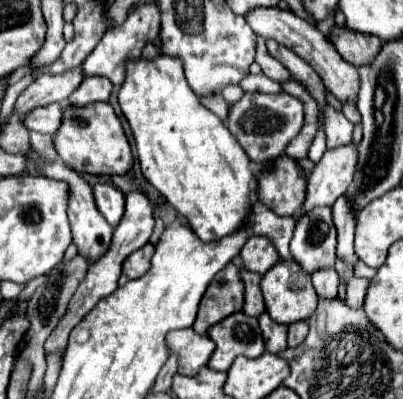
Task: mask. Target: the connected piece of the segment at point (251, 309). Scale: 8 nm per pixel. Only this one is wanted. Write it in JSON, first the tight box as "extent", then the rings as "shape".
{"extent":[241,270,265,318],"shape":[[[241,270],[243,274],[243,282],[245,282],[245,306],[243,312],[251,318],[259,318],[259,314],[265,312],[265,302],[263,302],[263,294],[259,288],[259,274],[251,274],[247,270]]]}

